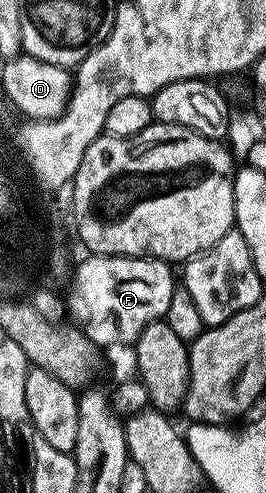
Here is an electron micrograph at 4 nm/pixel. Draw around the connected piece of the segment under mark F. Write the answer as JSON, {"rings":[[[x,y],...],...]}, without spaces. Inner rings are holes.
{"rings":[[[87,255],[79,265],[79,297],[83,300],[83,313],[87,316],[85,332],[94,346],[130,346],[141,335],[150,321],[166,318],[169,299],[177,288],[177,277],[171,274],[172,266],[165,261],[145,257],[108,257],[106,255]]]}

